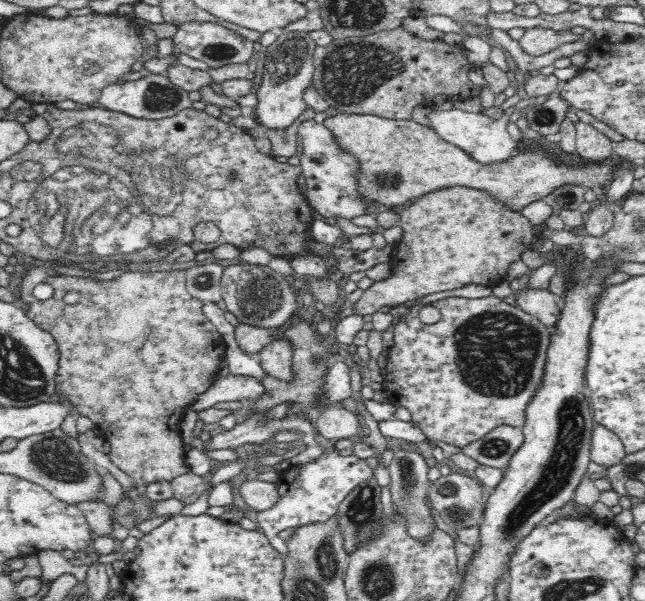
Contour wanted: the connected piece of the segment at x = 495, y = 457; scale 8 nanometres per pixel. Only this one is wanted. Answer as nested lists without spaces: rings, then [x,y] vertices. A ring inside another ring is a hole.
[[[501,425],[480,440],[464,446],[462,453],[478,461],[480,465],[506,469],[512,456],[524,444],[524,434],[520,427]]]

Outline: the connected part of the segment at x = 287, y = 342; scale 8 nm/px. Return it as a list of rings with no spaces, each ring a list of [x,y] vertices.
[[[289,338],[272,340],[260,351],[261,365],[267,374],[278,380],[292,380],[292,342]]]

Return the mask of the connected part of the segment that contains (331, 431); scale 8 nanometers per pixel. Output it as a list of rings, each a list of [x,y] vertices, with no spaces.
[[[330,405],[316,415],[316,418],[318,433],[329,440],[339,441],[342,438],[356,440],[358,433],[361,432],[357,416],[343,406]]]

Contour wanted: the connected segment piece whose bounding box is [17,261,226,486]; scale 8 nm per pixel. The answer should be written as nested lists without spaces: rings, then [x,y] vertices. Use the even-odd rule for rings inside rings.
[[[30,261],[31,267],[26,267],[26,274],[23,276],[22,283],[20,284],[20,292],[18,292],[17,305],[23,302],[28,302],[29,309],[25,313],[37,323],[39,327],[44,329],[56,339],[58,343],[59,367],[57,370],[56,381],[56,394],[64,394],[67,400],[74,405],[74,408],[80,413],[82,417],[88,417],[92,423],[96,425],[96,429],[100,433],[100,437],[110,444],[110,459],[121,471],[128,474],[134,479],[137,485],[148,485],[157,481],[172,482],[178,476],[189,473],[190,469],[186,464],[185,451],[186,447],[183,445],[181,432],[179,431],[180,417],[186,413],[191,401],[196,398],[198,394],[206,392],[215,382],[219,364],[225,358],[225,342],[222,340],[222,335],[218,329],[211,323],[210,320],[205,318],[203,311],[203,301],[194,298],[189,293],[186,286],[186,273],[185,270],[149,270],[149,271],[136,271],[132,268],[127,268],[120,276],[110,281],[100,281],[98,279],[86,277],[69,277],[58,276],[56,273],[46,273],[43,268],[40,268],[37,263]],[[42,282],[50,283],[55,293],[53,297],[47,301],[39,301],[32,295],[32,289],[36,284]],[[69,290],[78,291],[78,302],[75,305],[66,304],[66,292]]]

